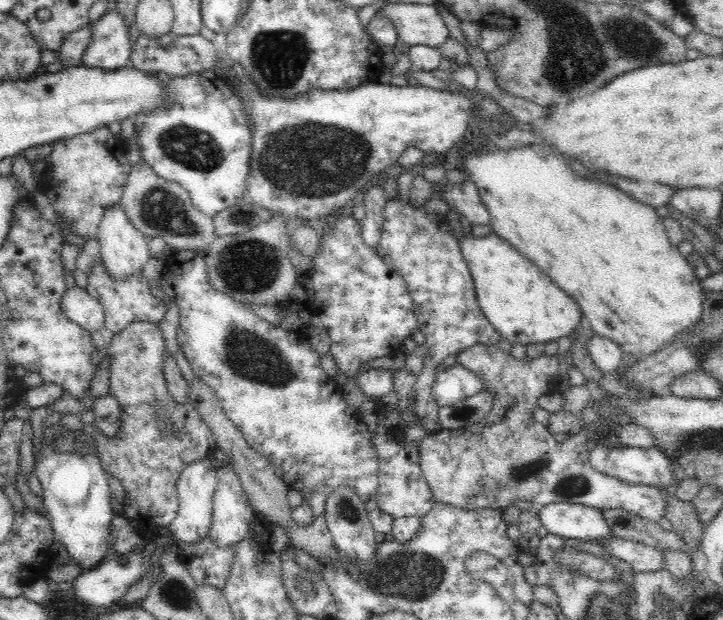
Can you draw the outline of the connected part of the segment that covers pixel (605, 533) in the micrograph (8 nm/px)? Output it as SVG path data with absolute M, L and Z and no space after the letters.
M568 502L546 504L539 512L539 519L548 533L557 534L562 538L602 542L615 537L602 511L585 504Z

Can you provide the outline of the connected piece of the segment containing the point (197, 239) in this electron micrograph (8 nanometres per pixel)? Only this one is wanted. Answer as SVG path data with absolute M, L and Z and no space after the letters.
M144 160L131 167L120 204L142 235L148 239L162 237L175 251L203 253L217 238L213 219L196 209L189 192L178 183L160 178Z

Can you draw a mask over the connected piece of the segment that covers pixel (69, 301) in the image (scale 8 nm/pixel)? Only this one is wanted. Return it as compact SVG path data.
M77 285L66 288L61 298L61 307L68 319L90 332L104 326L105 314L100 301Z

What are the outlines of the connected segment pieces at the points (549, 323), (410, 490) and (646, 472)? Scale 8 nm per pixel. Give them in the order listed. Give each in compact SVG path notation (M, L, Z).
M492 232L486 238L474 238L466 233L459 246L473 277L478 305L503 339L524 346L546 344L570 336L580 325L583 316L576 299L568 296L500 236Z
M398 425L392 428L380 426L374 434L372 433L372 444L378 449L379 486L376 500L378 508L394 519L409 516L420 519L432 510L435 500L421 471L419 441L406 442L403 438L403 426Z
M601 444L590 445L590 465L600 473L612 478L622 480L630 485L649 485L654 488L673 488L675 477L673 475L671 460L664 451L658 447L640 448L620 446L620 448L606 448Z

